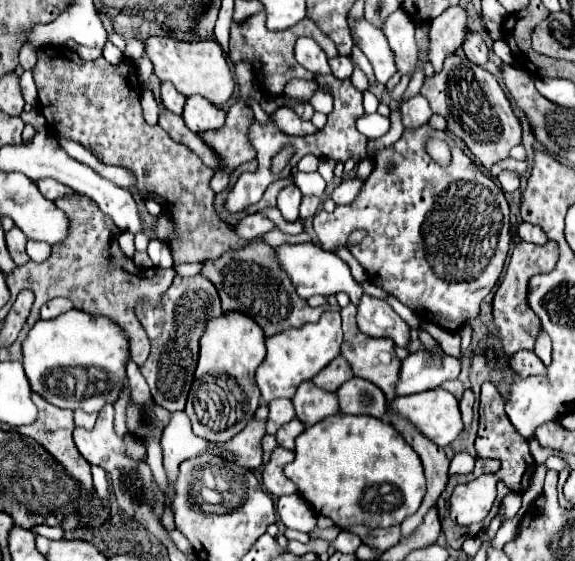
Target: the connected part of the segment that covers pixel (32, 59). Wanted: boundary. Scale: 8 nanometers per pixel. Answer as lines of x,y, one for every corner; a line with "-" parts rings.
25,44
19,52
19,64
25,68
25,70
31,70
35,64
37,64
37,52
39,52
39,46
33,46
33,44

